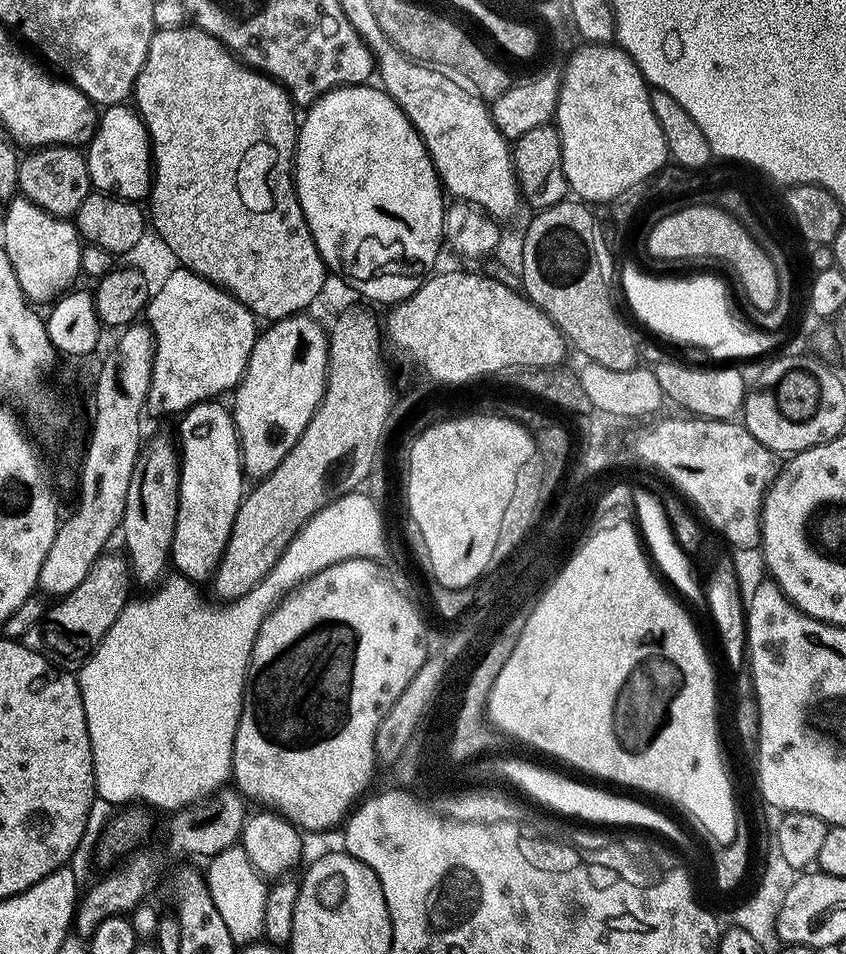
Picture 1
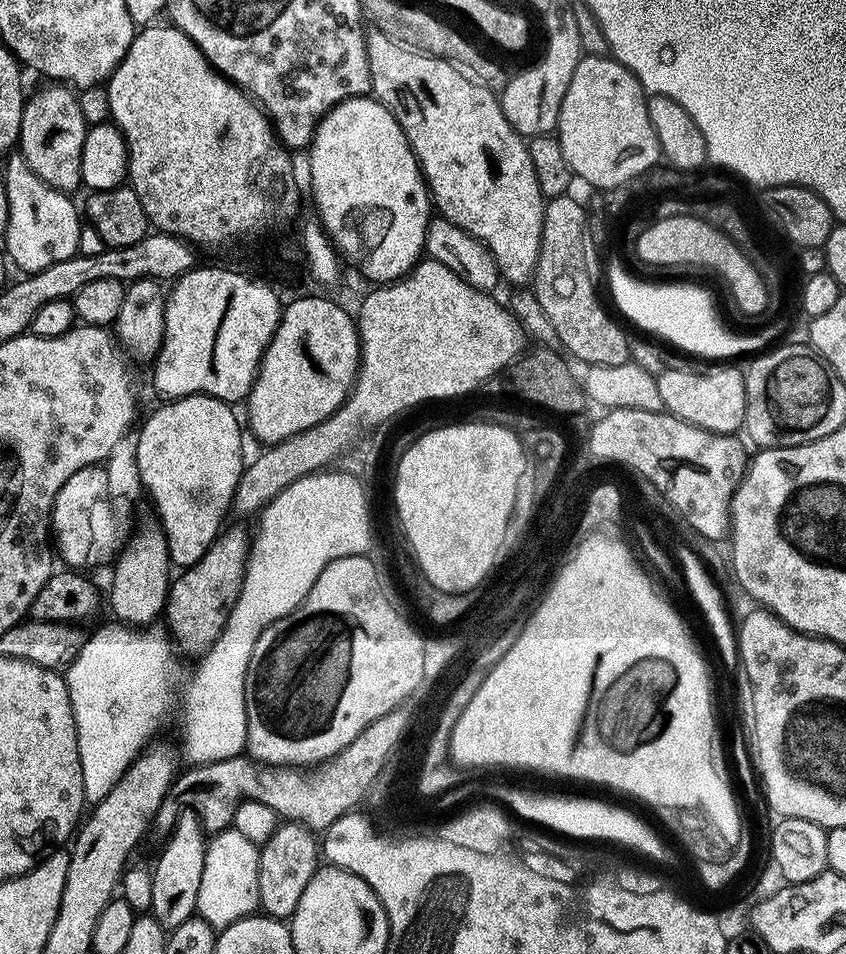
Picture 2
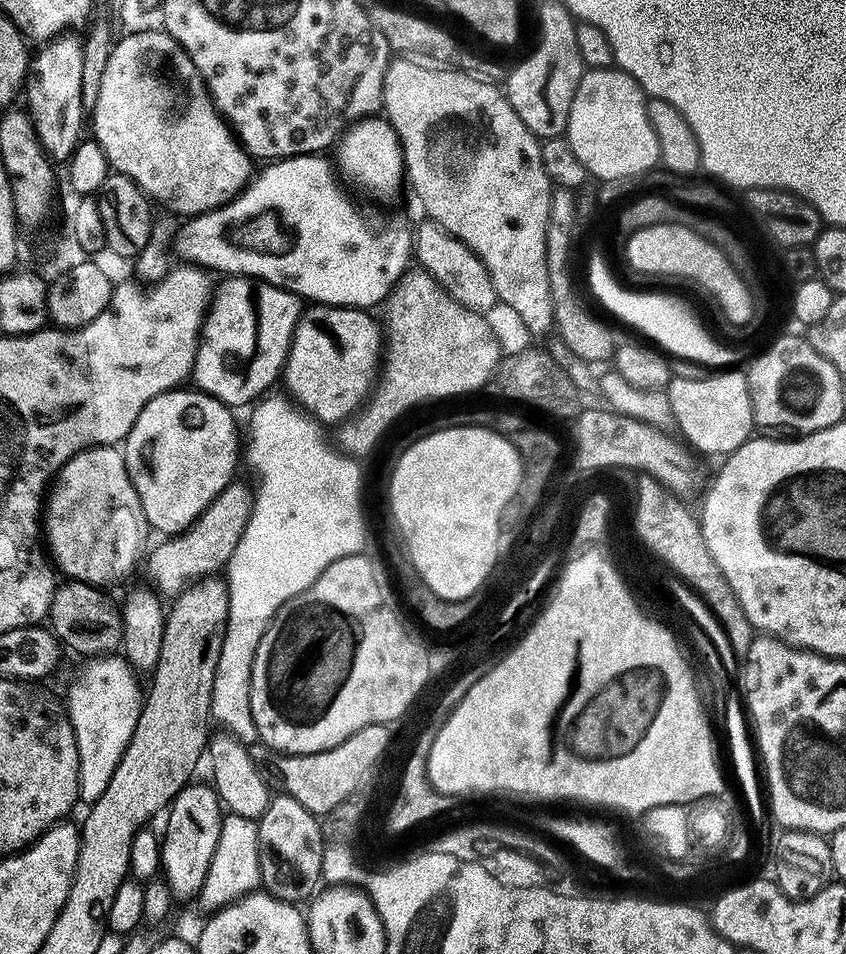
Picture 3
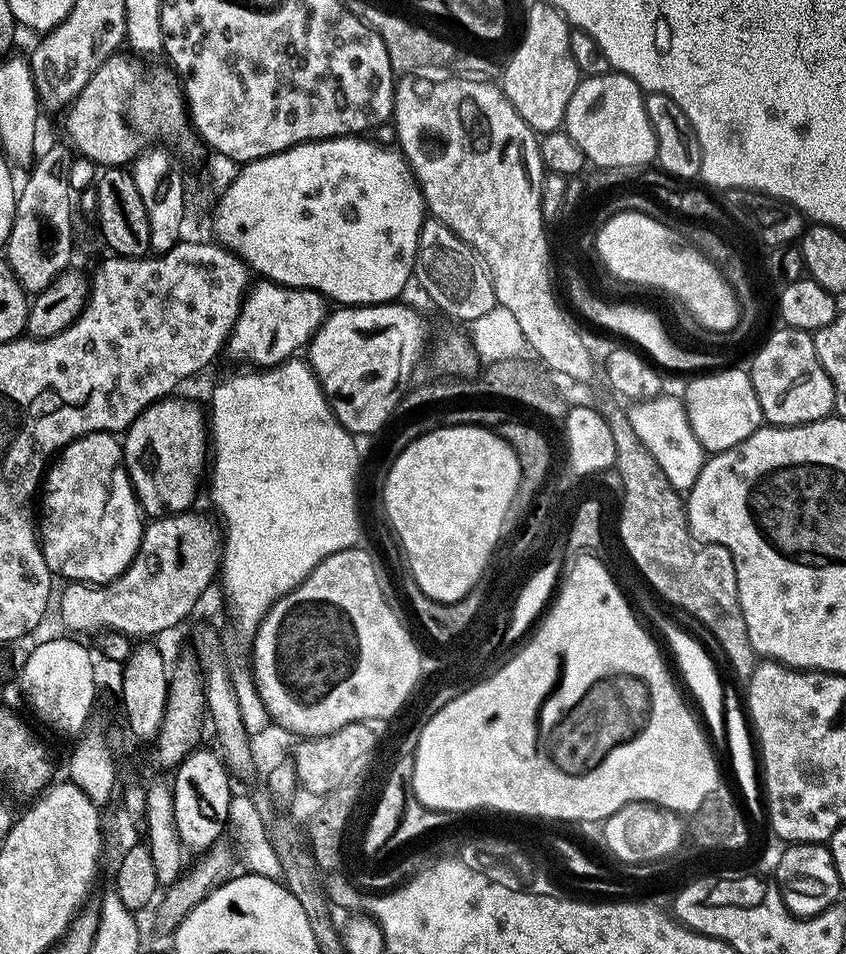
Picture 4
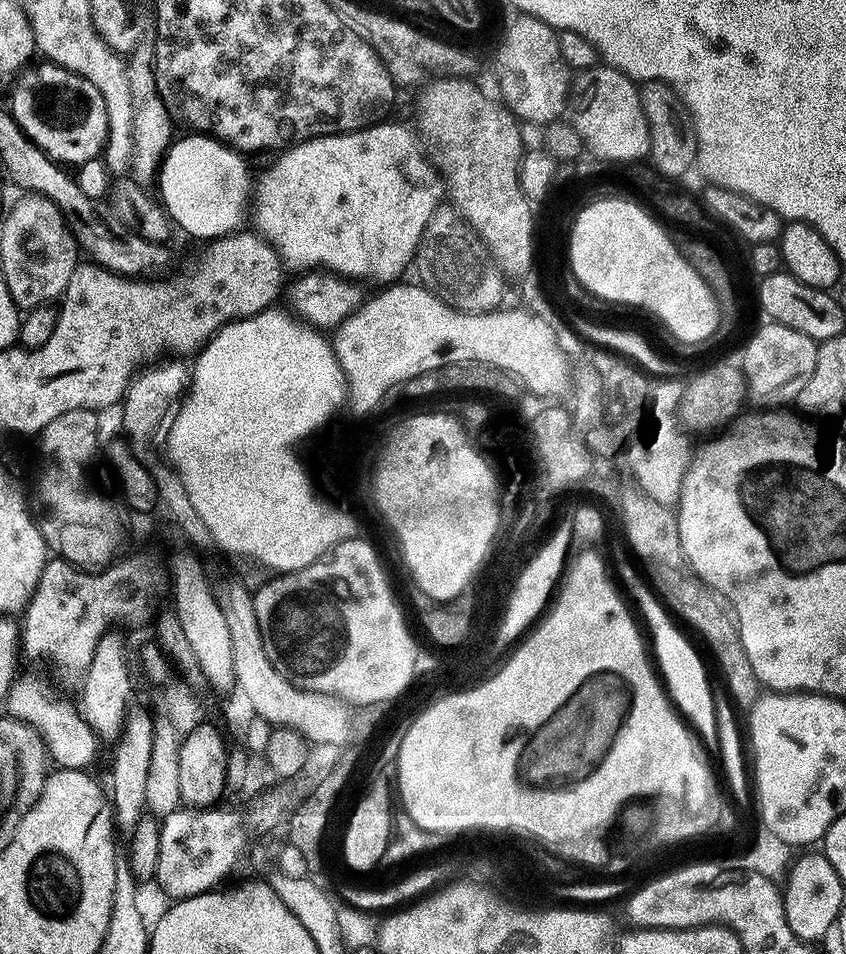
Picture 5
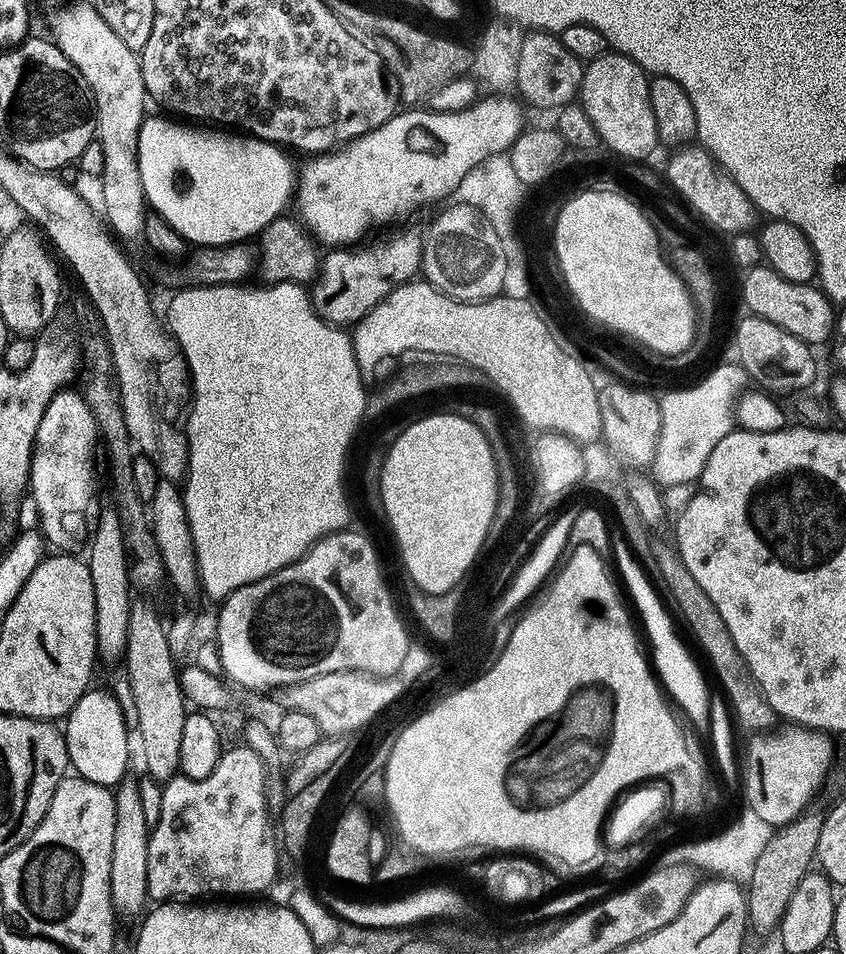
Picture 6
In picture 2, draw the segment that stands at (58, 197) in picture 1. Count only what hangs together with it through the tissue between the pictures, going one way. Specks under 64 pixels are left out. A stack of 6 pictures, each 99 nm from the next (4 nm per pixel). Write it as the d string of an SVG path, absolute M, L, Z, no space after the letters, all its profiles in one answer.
M60 82L47 86L49 88L40 88L33 96L31 93L24 101L18 154L26 158L26 166L30 166L30 170L38 174L46 186L72 194L76 187L83 185L82 148L90 124L84 121L84 108L71 87Z

